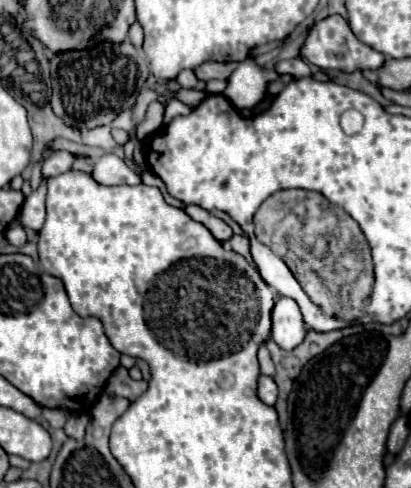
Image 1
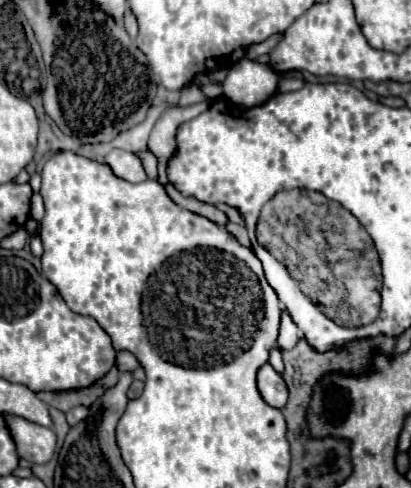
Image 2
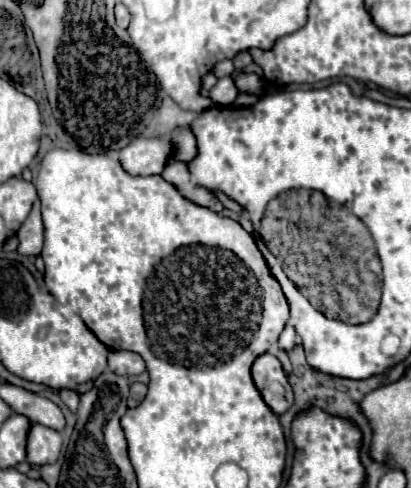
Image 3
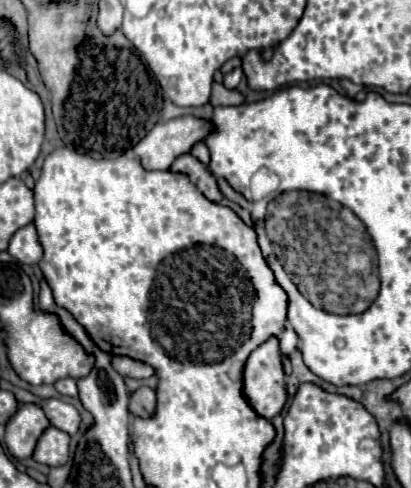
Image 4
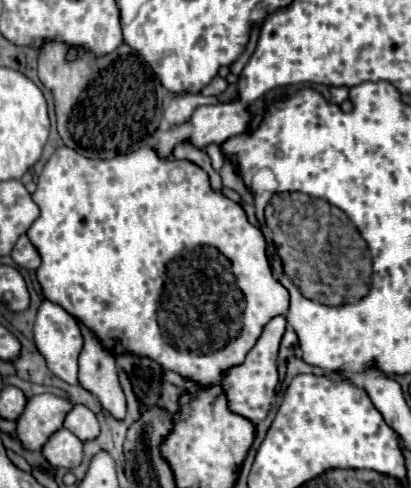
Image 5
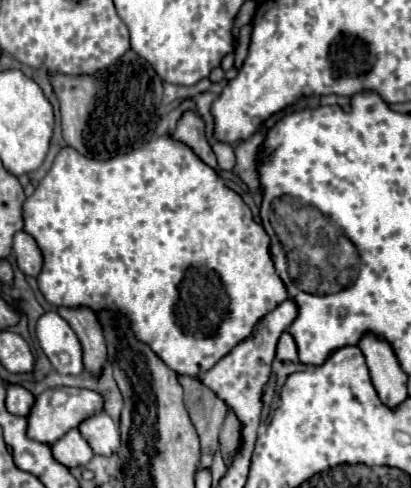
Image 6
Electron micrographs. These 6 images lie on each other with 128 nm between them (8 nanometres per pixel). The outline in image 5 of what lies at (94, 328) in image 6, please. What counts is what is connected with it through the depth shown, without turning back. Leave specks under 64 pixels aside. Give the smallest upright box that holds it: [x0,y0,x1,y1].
[78,324,126,420]

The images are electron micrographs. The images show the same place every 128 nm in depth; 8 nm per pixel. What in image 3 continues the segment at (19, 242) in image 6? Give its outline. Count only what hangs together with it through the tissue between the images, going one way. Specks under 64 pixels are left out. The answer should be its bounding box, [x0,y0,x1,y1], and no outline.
[18,202,44,256]

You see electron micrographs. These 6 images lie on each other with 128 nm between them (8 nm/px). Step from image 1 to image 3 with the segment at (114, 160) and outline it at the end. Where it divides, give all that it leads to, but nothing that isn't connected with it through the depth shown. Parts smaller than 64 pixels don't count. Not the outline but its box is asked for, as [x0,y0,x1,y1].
[120,138,172,176]

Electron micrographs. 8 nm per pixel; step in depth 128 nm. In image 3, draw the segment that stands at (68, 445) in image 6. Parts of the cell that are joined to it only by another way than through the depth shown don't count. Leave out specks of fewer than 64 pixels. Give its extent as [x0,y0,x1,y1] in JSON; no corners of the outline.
[26,424,62,464]

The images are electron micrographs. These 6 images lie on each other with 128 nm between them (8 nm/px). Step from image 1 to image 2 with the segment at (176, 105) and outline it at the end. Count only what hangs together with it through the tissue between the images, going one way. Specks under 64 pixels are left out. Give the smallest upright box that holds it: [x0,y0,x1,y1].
[148,100,210,186]

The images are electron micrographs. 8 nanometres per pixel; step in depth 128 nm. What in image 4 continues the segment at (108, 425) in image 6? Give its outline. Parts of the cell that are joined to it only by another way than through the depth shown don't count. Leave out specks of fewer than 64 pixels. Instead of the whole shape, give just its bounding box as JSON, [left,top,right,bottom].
[40,398,80,434]

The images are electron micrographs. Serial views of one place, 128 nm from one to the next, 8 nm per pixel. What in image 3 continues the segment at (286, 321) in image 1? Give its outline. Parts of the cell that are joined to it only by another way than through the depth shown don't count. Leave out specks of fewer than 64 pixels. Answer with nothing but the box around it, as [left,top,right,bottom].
[278,324,296,352]

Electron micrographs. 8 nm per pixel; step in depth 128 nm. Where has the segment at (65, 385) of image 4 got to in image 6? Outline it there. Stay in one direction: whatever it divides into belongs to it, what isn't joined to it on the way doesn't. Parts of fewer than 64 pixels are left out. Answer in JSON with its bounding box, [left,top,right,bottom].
[36,310,84,376]

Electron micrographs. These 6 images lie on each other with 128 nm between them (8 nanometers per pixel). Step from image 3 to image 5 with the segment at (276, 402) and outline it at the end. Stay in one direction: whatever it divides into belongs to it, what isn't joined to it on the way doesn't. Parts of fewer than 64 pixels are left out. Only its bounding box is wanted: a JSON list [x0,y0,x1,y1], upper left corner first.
[222,316,286,422]

